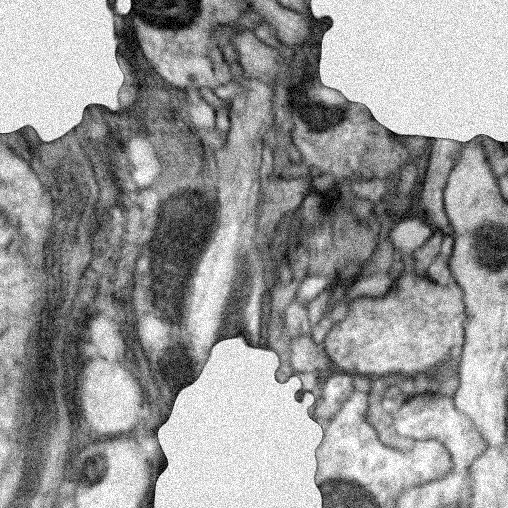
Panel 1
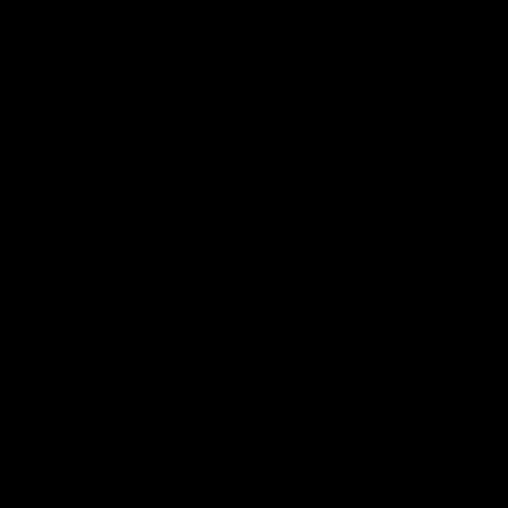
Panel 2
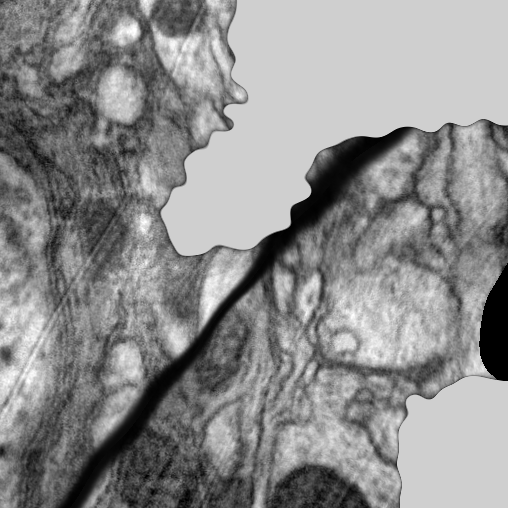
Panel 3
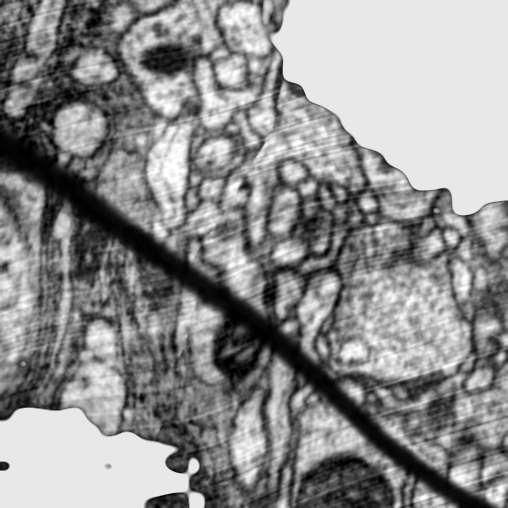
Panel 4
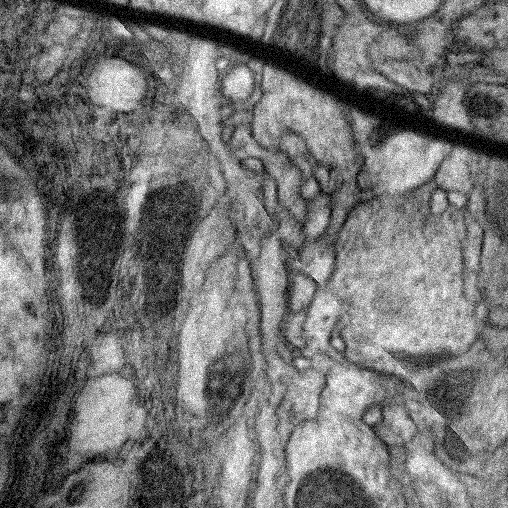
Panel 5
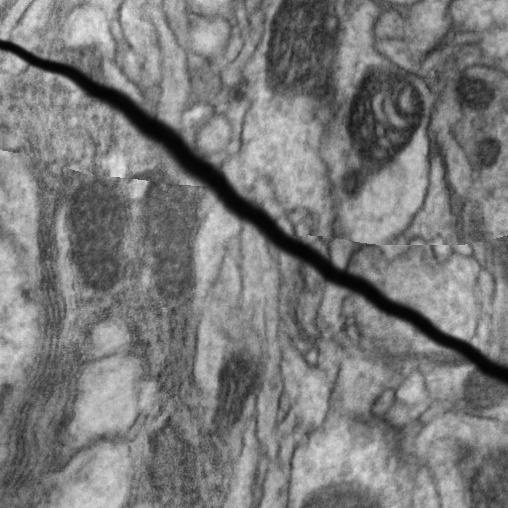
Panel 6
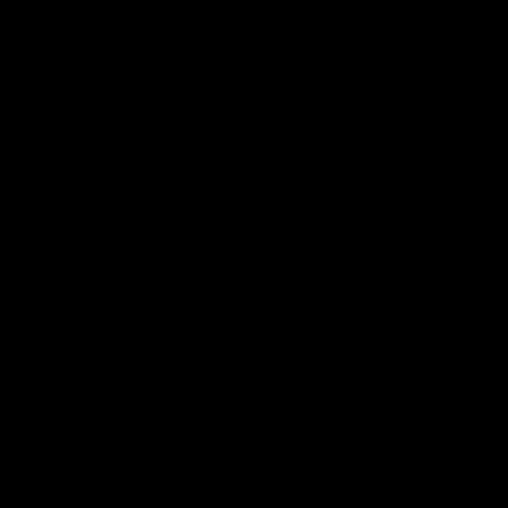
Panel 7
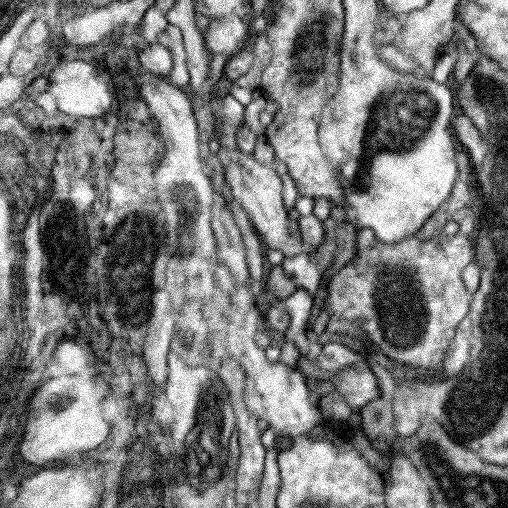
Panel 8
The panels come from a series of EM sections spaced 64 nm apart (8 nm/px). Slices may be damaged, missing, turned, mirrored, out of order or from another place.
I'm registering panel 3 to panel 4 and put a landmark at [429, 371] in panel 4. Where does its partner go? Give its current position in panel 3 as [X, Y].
[424, 355]

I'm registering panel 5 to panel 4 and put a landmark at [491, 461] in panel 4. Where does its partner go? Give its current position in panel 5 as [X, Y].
[494, 455]

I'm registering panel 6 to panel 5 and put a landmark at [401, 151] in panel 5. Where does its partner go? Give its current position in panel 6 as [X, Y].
[377, 198]

